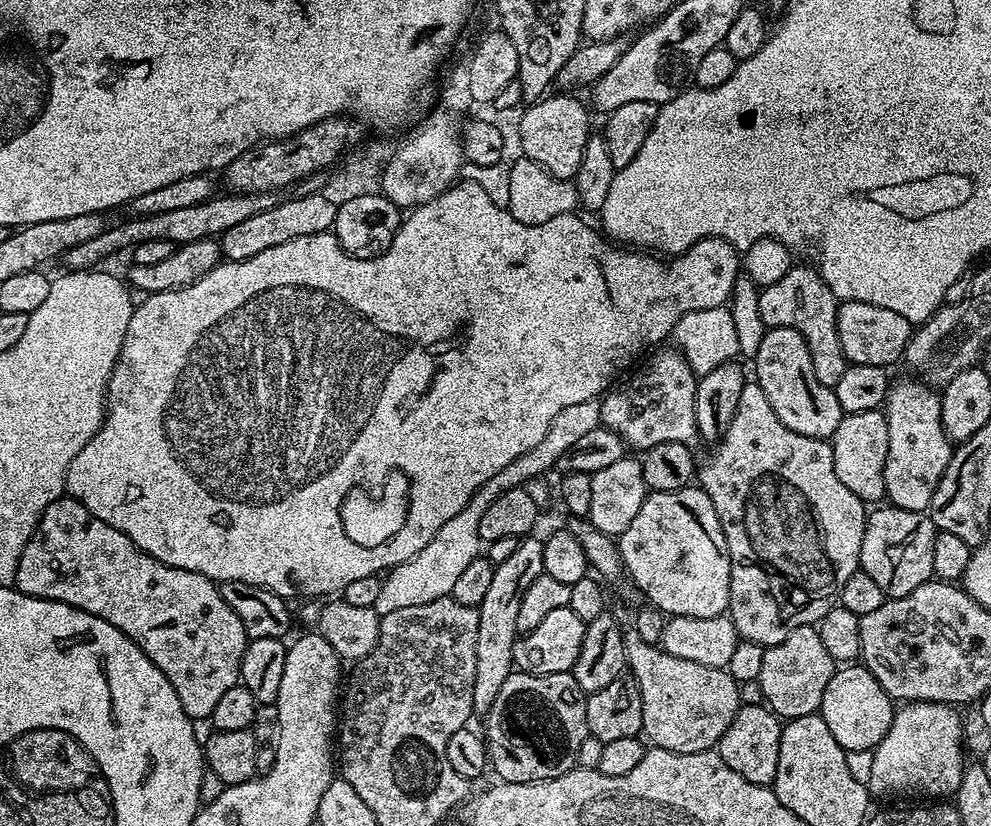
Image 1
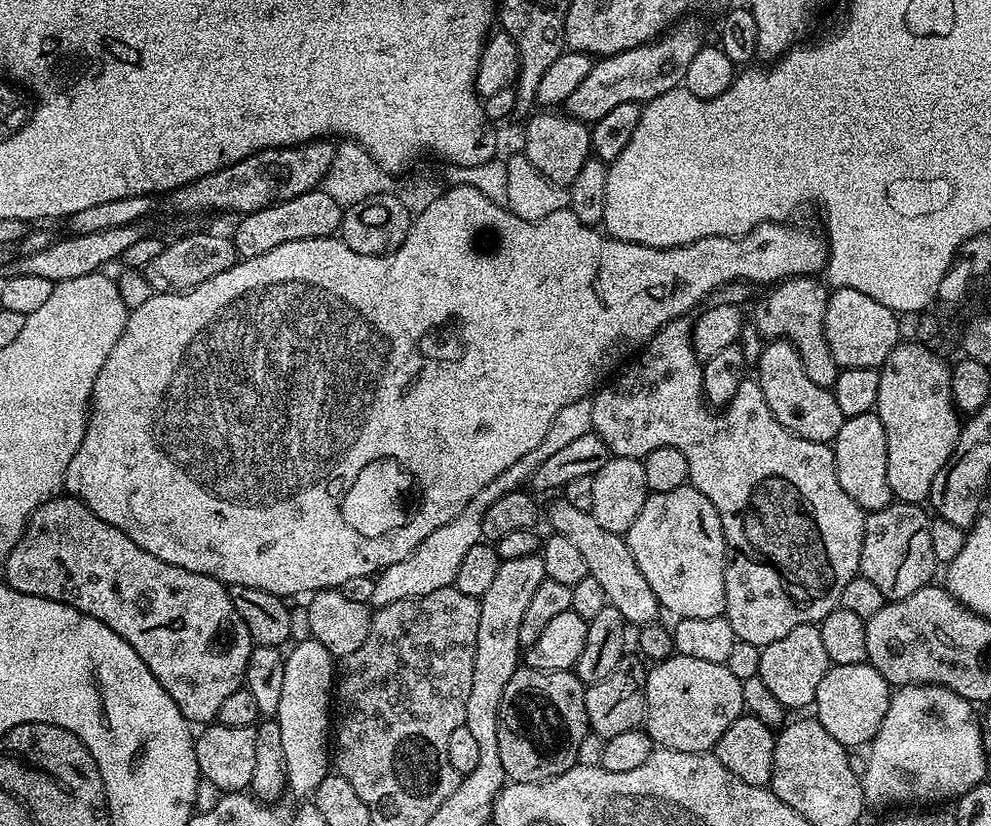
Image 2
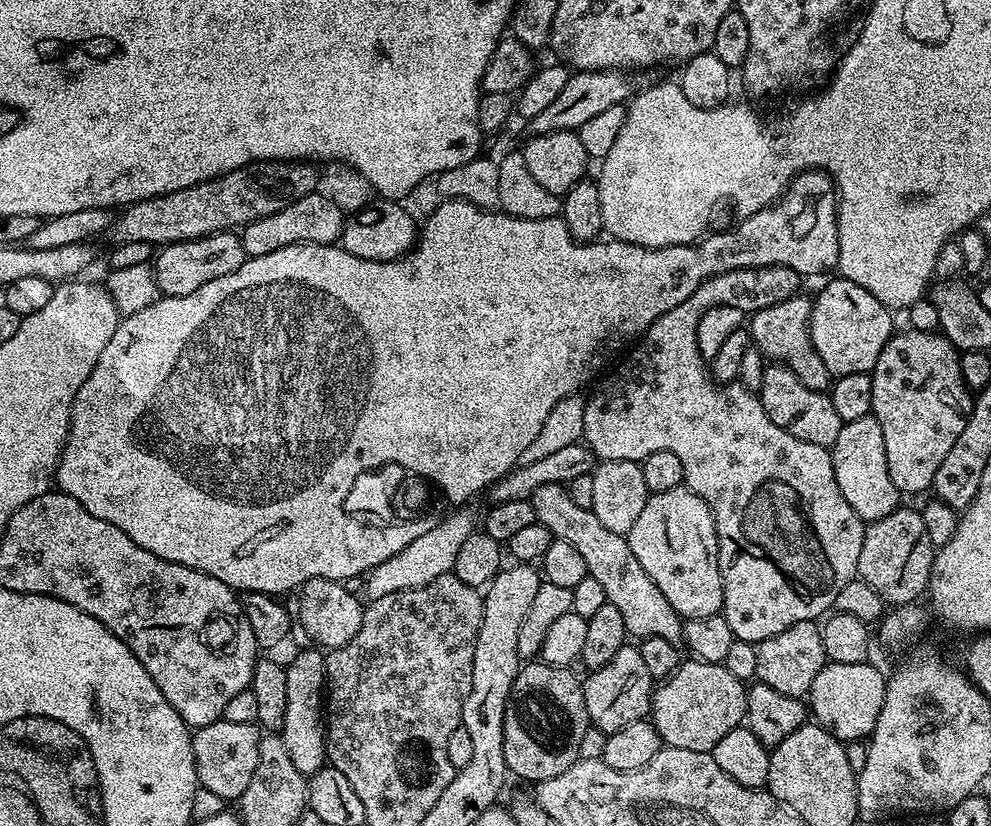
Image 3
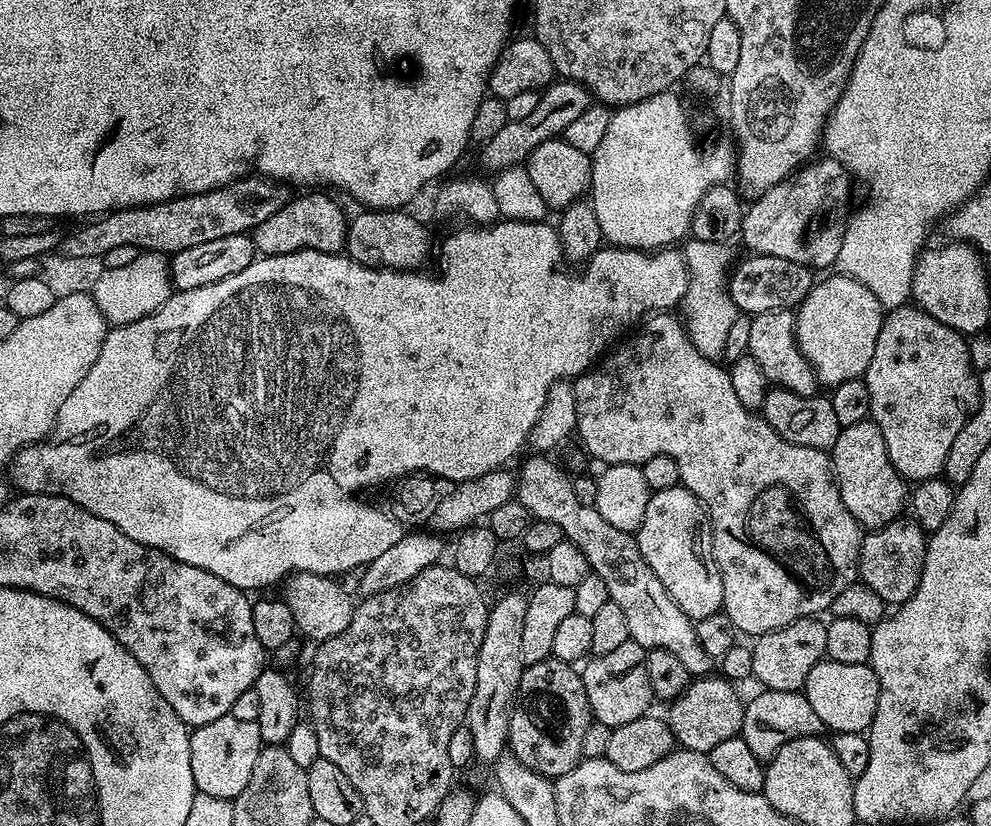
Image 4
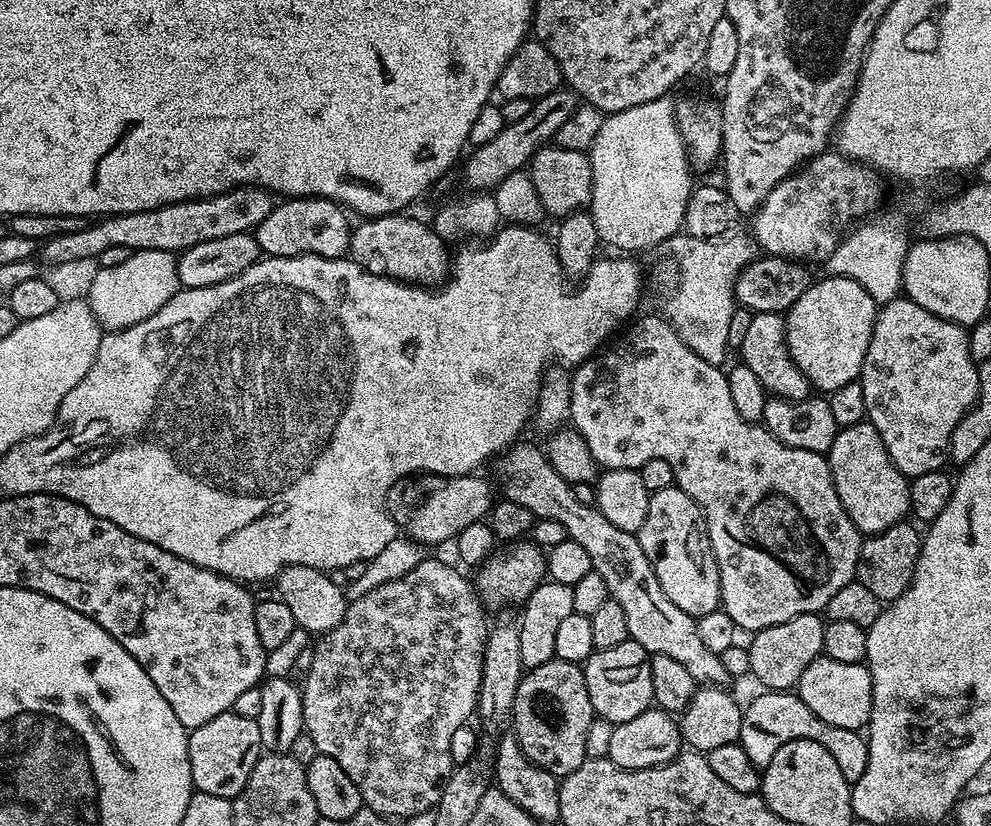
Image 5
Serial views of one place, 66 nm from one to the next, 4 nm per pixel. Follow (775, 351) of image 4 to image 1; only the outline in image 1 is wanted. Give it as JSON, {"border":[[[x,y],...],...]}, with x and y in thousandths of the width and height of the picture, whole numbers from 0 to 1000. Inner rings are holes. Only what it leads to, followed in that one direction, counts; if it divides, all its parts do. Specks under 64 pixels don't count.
{"border":[[[801,322],[793,332],[789,332],[785,341],[770,345],[765,361],[765,377],[769,379],[772,398],[805,400],[805,404],[813,409],[817,438],[821,438],[821,453],[825,453],[825,462],[841,472],[846,467],[850,453],[854,453],[857,442],[850,429],[850,414],[846,414],[845,372],[843,356],[838,351],[838,346],[834,346],[834,341],[822,323]]]}

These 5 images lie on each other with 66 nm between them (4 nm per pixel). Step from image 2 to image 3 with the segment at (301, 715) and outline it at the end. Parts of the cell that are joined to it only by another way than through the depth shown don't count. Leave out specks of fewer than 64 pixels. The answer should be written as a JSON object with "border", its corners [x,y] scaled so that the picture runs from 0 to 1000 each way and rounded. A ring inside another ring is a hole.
{"border":[[[311,782],[289,804],[289,869],[285,890],[293,923],[308,937],[320,935],[329,925],[329,872],[325,866],[325,844],[329,838],[328,798],[326,788]]]}

